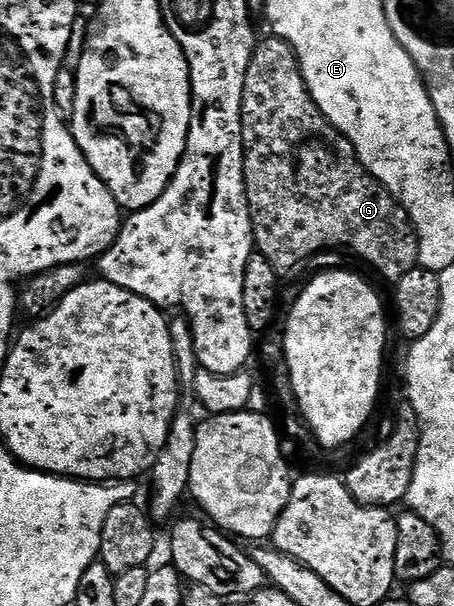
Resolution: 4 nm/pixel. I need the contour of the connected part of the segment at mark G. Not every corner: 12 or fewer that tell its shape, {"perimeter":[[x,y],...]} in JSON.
{"perimeter":[[287,39],[244,77],[257,254],[396,281],[416,229],[312,101]]}

